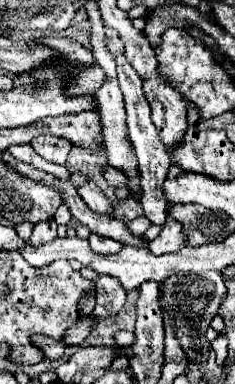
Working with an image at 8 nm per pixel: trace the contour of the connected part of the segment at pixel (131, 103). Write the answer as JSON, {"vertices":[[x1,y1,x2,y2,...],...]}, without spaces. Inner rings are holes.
{"vertices":[[124,53,116,55,116,65,118,65,118,81,120,81,120,89,124,93,126,99,126,119,128,119,128,129,130,129,130,139,134,143,136,149,136,157,138,157,138,165,140,165,140,187,144,191,140,203,144,207,144,215,156,223,156,225,164,225,162,221,166,219,166,199,162,197,162,181,166,179,168,167,170,167,170,157,158,137,158,131,150,119,150,105,146,105,146,97,142,97,142,79,138,77,138,73,134,71,134,67,126,61]]}

